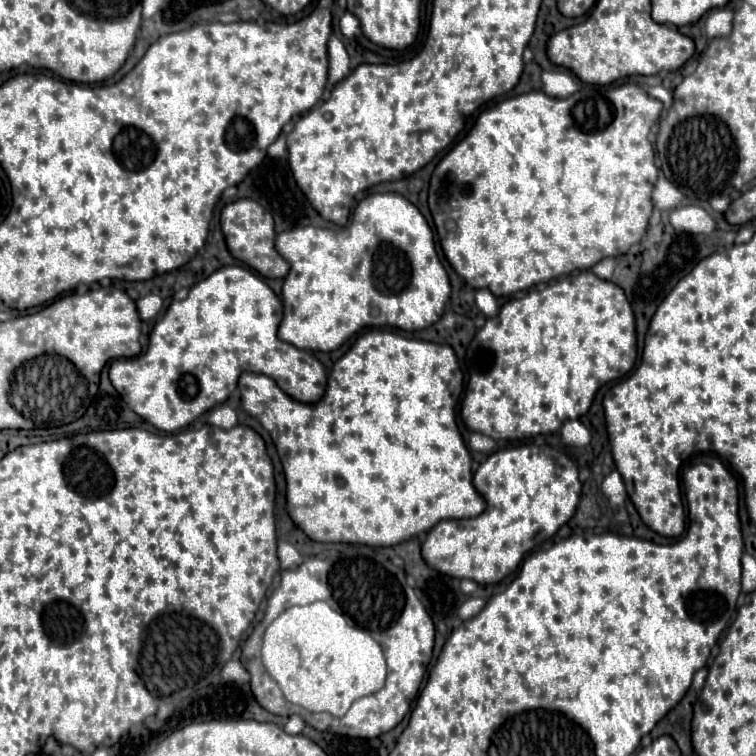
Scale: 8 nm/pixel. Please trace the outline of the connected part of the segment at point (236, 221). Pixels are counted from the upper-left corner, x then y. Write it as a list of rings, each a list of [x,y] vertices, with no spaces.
[[[244,198],[244,200],[236,200],[236,202],[228,204],[222,210],[220,224],[222,224],[222,232],[226,236],[228,250],[236,260],[246,262],[250,268],[254,268],[264,278],[284,278],[288,274],[290,264],[274,248],[276,232],[274,232],[272,214],[266,212],[258,202]]]

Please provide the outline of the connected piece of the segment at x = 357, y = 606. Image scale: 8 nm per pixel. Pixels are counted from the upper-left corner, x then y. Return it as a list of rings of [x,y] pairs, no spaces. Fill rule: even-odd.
[[[360,548],[360,556],[340,556],[340,558],[328,558],[328,560],[308,558],[298,568],[282,572],[280,586],[272,592],[268,600],[264,620],[248,636],[240,654],[240,662],[252,676],[250,684],[252,684],[252,694],[256,702],[264,710],[276,716],[300,714],[300,710],[294,704],[286,702],[278,684],[268,676],[264,662],[260,658],[260,636],[262,636],[262,630],[278,614],[282,614],[282,610],[296,604],[310,604],[316,600],[328,602],[334,610],[338,610],[344,616],[350,616],[364,630],[368,626],[368,632],[378,640],[378,644],[384,650],[384,656],[388,662],[388,678],[382,690],[366,698],[358,698],[352,704],[352,708],[346,712],[346,716],[342,718],[334,718],[330,714],[312,714],[308,710],[302,710],[302,718],[306,720],[306,724],[314,726],[316,730],[334,732],[350,738],[376,738],[392,730],[398,722],[402,722],[402,718],[410,710],[412,700],[418,696],[420,684],[424,680],[426,668],[432,658],[434,622],[428,616],[422,602],[416,598],[412,586],[408,586],[404,570],[394,566],[386,556],[380,556],[378,550],[374,552],[374,550]]]

